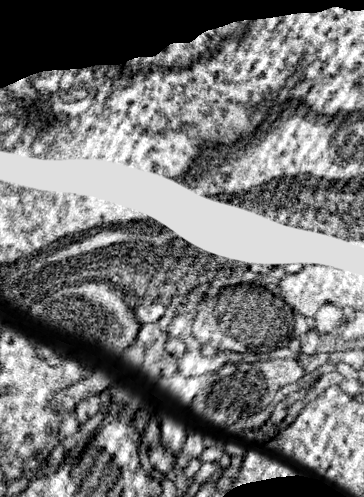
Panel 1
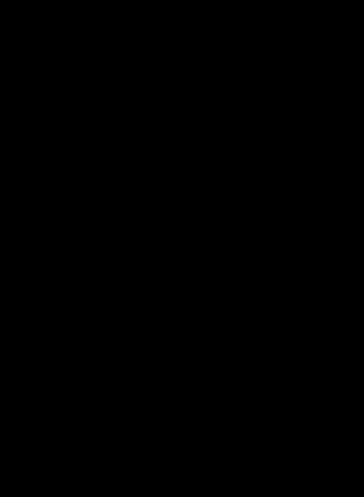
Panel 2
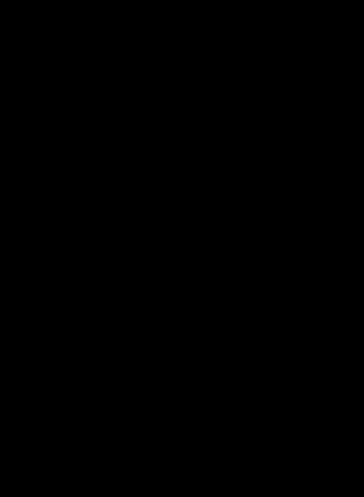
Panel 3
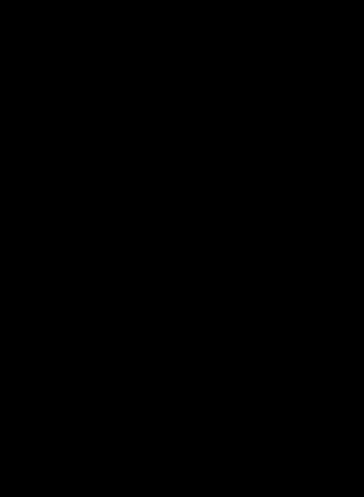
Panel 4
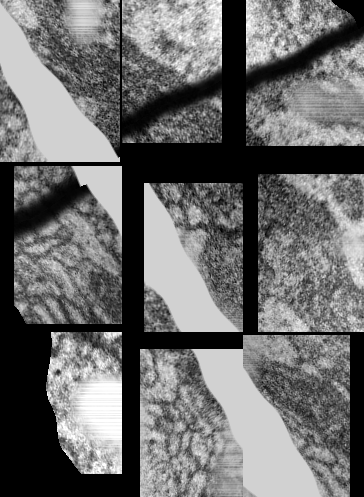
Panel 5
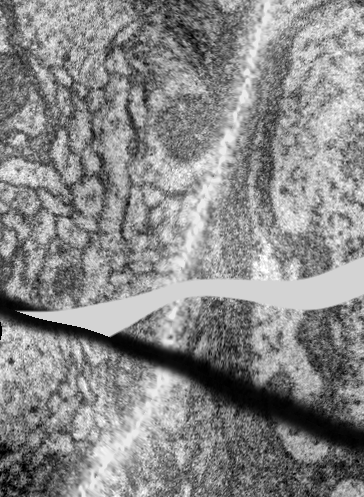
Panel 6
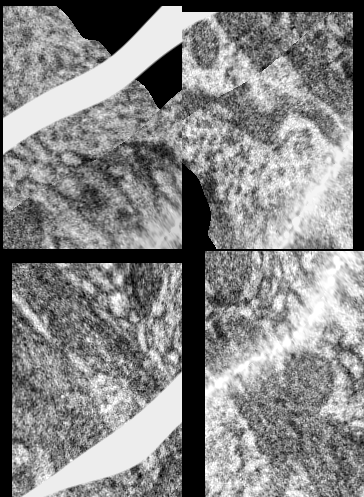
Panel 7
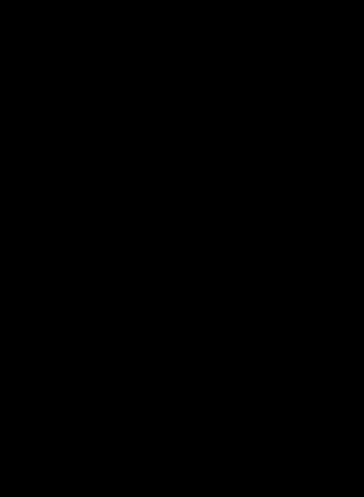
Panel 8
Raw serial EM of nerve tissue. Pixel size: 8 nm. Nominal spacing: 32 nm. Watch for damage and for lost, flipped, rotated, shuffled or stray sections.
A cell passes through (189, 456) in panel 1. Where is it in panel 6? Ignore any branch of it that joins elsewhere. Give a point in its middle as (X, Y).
(4, 193)

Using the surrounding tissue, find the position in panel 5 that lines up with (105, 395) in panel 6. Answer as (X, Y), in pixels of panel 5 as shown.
(197, 408)

